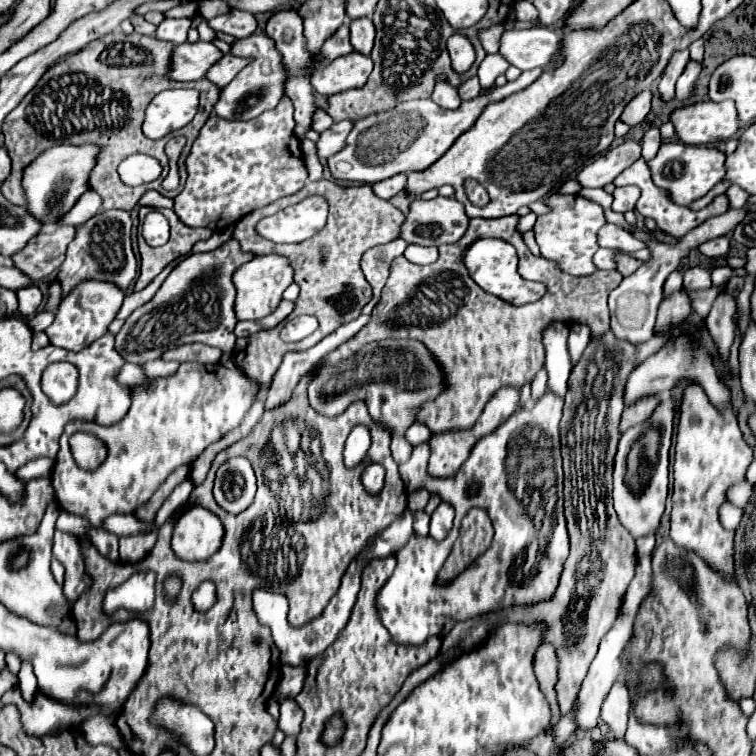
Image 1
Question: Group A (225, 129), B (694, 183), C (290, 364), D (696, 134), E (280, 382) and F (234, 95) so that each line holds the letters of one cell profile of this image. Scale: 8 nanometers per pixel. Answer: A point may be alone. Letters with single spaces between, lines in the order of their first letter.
A
B
C E
D
F

